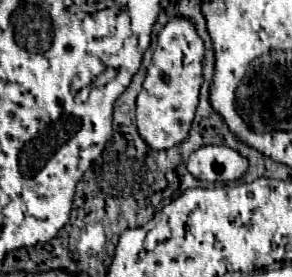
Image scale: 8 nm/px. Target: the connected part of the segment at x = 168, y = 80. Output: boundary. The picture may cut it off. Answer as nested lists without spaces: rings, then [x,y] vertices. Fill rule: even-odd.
[[[172,19],[158,35],[158,47],[152,53],[146,81],[136,99],[136,126],[142,139],[152,149],[170,149],[188,137],[194,119],[202,83],[204,43],[190,21]]]

